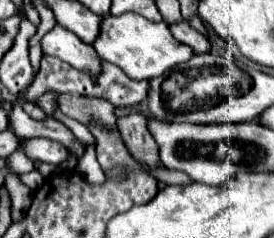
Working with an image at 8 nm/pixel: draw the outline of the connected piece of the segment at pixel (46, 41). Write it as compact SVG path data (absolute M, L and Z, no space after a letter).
M56 25L52 31L48 31L40 41L42 53L60 57L62 61L68 61L76 69L98 73L100 71L100 57L92 51L92 45L82 43L72 31Z

